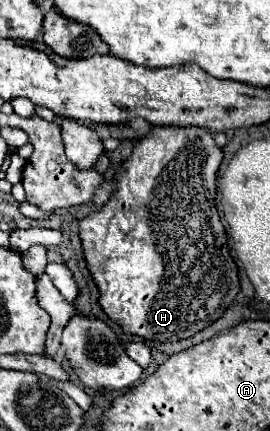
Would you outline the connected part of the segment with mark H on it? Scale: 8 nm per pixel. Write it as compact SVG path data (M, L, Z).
M154 126L146 136L142 136L138 140L130 158L122 162L122 172L118 176L118 186L112 192L110 200L100 210L96 210L96 212L88 214L84 220L80 220L78 228L80 228L80 240L82 240L82 254L84 254L88 272L90 272L90 276L92 276L92 280L98 286L98 292L100 292L98 304L102 306L102 310L106 312L106 316L110 320L120 324L120 328L126 334L140 336L140 338L150 340L150 342L178 342L178 340L190 338L196 332L210 326L212 322L216 322L224 314L224 310L230 306L234 296L238 294L238 290L240 290L238 268L236 268L236 264L234 264L234 260L228 252L226 232L224 232L224 226L220 224L220 218L218 218L218 212L216 212L216 172L220 168L222 158L224 158L222 148L216 146L212 132L206 130L206 128Z

